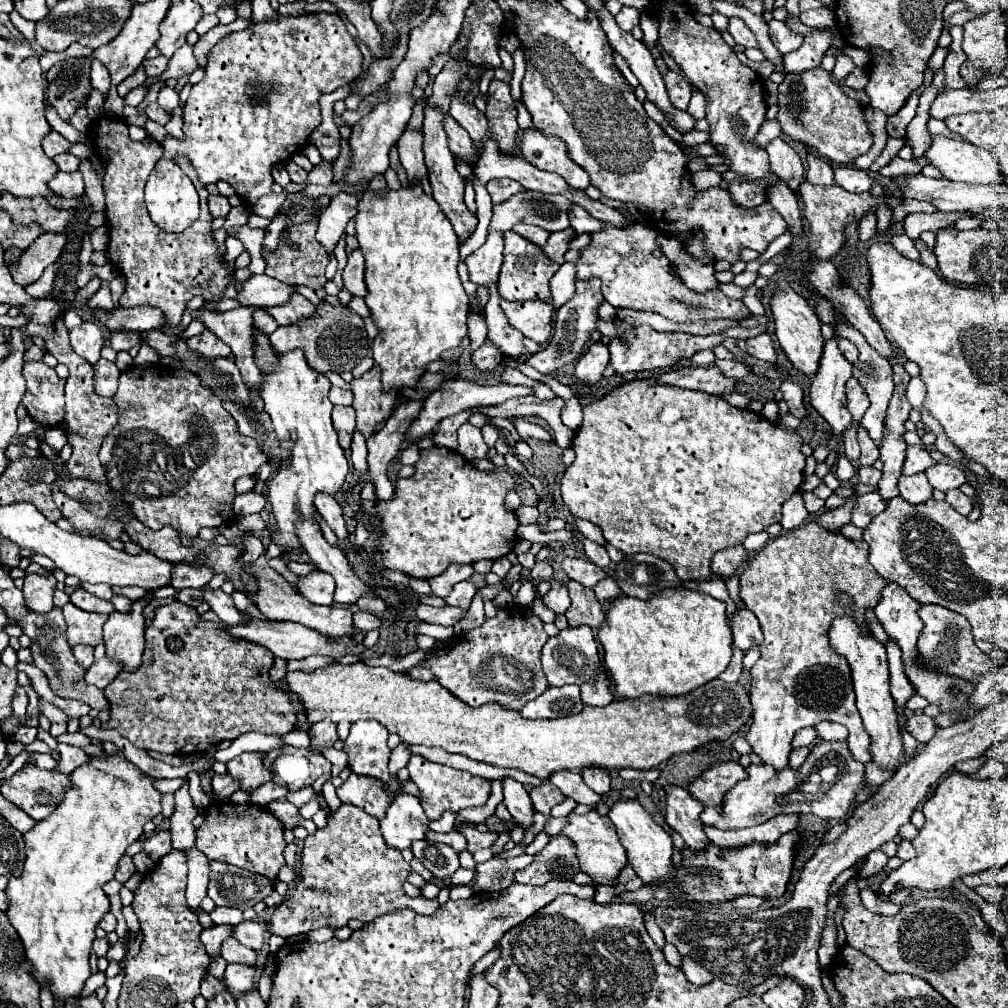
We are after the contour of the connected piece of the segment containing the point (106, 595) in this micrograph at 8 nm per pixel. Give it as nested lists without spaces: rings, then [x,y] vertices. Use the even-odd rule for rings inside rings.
[[[82,583],[80,585],[82,589],[86,589],[88,593],[92,593],[92,595],[96,595],[96,597],[100,597],[100,599],[112,599],[112,589],[110,587],[106,587],[106,585],[92,585],[92,583]]]

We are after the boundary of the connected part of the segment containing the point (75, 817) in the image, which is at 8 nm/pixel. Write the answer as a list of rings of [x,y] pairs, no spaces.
[[[122,751],[106,753],[102,757],[88,757],[88,763],[76,767],[70,773],[72,789],[64,791],[62,803],[40,823],[36,823],[28,833],[24,833],[26,843],[26,863],[22,877],[12,877],[6,893],[10,899],[8,919],[16,927],[22,945],[26,947],[26,959],[34,967],[34,977],[44,983],[48,981],[52,993],[60,999],[78,997],[84,981],[90,977],[88,957],[92,951],[94,929],[104,913],[110,911],[110,901],[102,891],[102,885],[114,879],[116,865],[126,853],[128,845],[142,835],[146,821],[152,821],[162,811],[162,793],[154,787],[154,777],[140,771],[130,763]]]

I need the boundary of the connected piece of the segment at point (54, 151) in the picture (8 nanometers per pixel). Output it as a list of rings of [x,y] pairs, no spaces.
[[[50,131],[44,139],[42,139],[42,149],[48,157],[56,157],[60,153],[66,153],[70,147],[70,143],[56,131]]]

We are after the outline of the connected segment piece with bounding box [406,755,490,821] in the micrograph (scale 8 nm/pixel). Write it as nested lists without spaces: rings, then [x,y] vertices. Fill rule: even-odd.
[[[412,755],[406,769],[410,771],[410,779],[420,789],[420,803],[430,821],[440,819],[444,811],[458,813],[460,809],[466,809],[466,807],[480,807],[490,797],[490,779],[476,777],[476,775],[470,775],[468,771],[458,771],[458,769],[452,769],[446,765],[430,763],[430,761],[422,759],[420,755]]]

